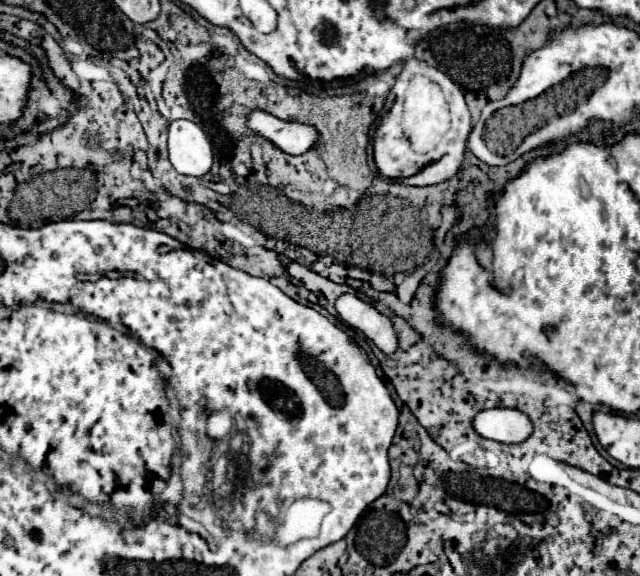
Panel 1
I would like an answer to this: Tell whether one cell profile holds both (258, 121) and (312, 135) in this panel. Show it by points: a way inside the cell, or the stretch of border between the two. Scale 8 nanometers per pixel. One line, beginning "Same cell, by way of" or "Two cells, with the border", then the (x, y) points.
Same cell, by way of (277, 137)

